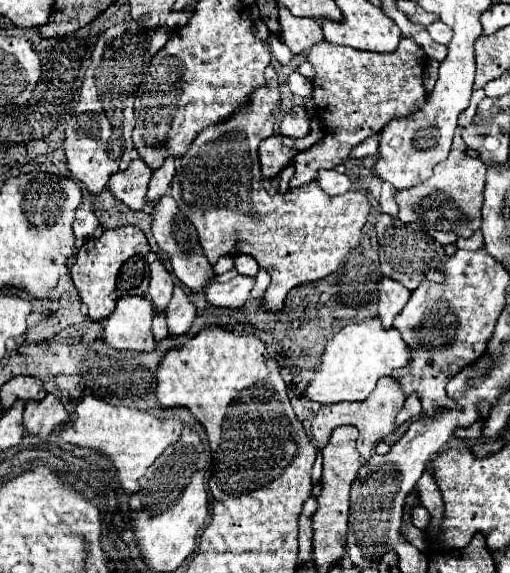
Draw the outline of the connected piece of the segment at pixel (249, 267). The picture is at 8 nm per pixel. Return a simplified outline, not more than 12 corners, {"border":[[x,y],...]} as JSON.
{"border":[[252,256],[234,258],[238,274],[256,276],[258,264]]}

